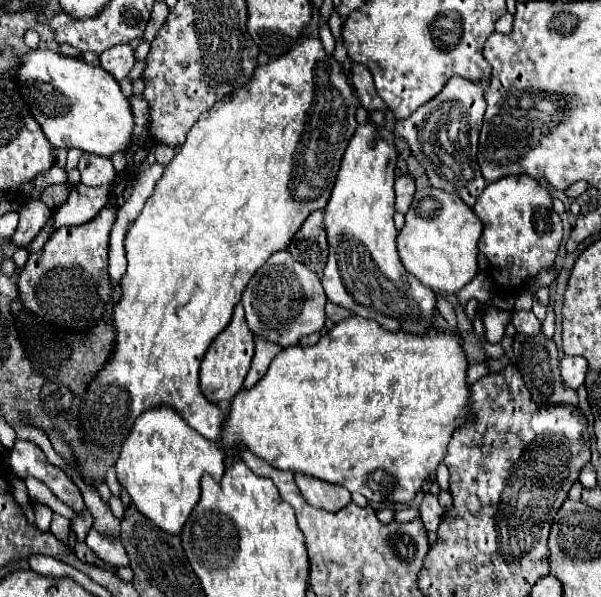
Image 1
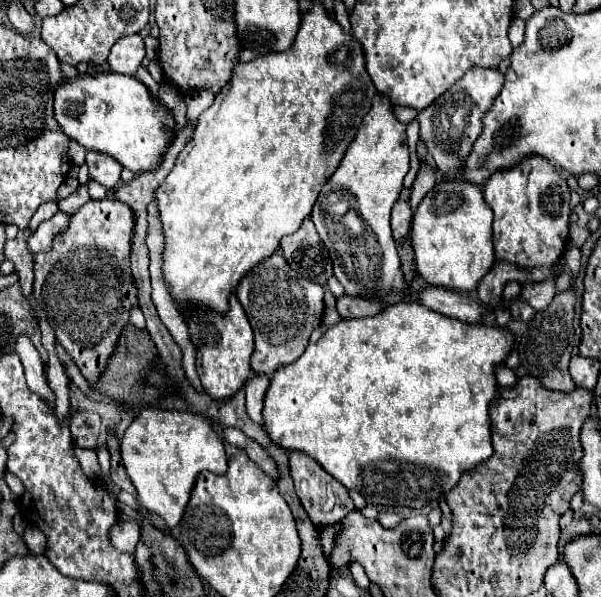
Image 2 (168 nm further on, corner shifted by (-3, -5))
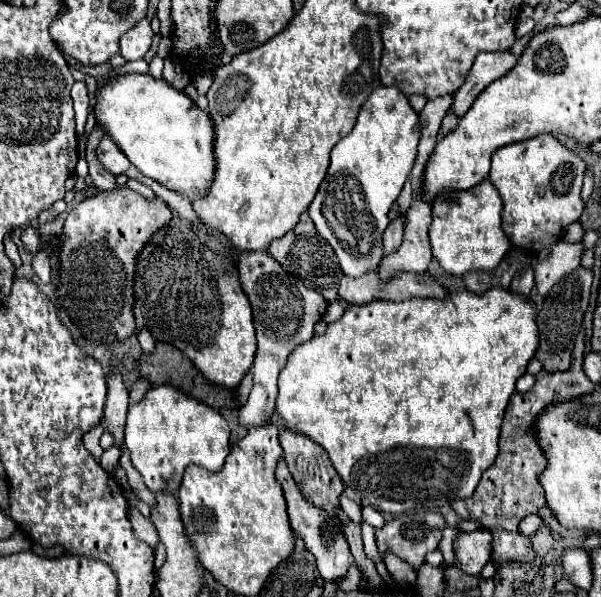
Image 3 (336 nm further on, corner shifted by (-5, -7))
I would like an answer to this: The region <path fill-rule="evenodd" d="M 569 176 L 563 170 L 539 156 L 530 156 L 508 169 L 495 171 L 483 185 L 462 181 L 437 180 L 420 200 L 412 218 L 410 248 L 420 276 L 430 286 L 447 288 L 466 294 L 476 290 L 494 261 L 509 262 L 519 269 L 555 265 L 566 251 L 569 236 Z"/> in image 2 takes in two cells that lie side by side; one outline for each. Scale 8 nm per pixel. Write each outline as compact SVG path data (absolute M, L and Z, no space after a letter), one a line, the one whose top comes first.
M530 156L508 169L495 171L482 185L484 201L493 212L492 246L496 261L509 262L519 269L530 269L555 265L566 251L569 236L569 198L572 191L567 185L569 176L563 170L539 156Z
M437 180L416 206L409 233L416 270L425 282L464 294L475 291L496 261L492 220L493 212L484 201L482 185Z

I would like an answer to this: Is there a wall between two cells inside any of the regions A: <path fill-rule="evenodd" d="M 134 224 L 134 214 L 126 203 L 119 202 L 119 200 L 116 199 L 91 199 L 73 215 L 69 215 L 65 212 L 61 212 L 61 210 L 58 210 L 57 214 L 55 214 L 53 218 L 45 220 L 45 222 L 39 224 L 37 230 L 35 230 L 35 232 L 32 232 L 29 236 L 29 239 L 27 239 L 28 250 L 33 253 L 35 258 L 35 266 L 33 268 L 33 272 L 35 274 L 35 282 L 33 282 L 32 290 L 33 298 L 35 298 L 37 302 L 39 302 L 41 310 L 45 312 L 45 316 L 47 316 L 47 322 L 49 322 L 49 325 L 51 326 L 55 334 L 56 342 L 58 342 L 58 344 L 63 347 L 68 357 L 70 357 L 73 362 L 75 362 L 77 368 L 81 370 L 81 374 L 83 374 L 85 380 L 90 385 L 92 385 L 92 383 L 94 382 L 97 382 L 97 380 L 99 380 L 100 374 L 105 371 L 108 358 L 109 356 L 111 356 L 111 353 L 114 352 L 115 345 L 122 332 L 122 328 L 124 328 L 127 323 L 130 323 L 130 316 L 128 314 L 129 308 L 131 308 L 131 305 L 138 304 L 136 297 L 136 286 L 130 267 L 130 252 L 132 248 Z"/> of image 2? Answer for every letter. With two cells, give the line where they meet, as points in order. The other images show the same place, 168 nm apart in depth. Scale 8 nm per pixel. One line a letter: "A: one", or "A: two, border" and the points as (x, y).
A: two, border (71, 215), (66, 228), (53, 239), (50, 248), (33, 254)

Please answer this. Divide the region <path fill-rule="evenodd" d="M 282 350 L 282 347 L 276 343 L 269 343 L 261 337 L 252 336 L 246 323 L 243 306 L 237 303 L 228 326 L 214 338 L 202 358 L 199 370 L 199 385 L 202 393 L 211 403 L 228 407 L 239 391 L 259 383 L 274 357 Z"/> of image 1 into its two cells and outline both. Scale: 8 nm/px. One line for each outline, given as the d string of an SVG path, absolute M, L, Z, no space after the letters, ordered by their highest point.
M237 303L228 326L210 343L200 364L199 385L206 399L215 405L228 407L234 396L243 390L243 383L254 353L255 336L252 336L250 328L248 328L242 304Z
M255 337L255 353L248 374L246 374L243 389L249 389L253 385L257 385L260 379L264 377L274 357L282 350L282 347L276 343L269 343L261 337Z

